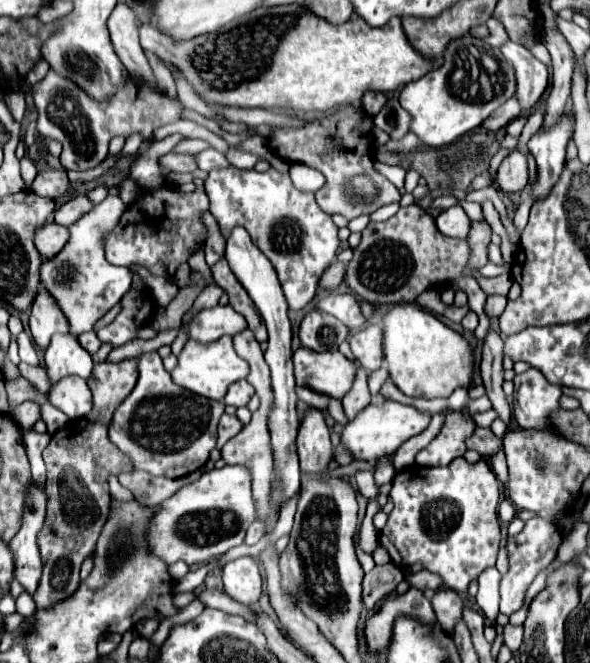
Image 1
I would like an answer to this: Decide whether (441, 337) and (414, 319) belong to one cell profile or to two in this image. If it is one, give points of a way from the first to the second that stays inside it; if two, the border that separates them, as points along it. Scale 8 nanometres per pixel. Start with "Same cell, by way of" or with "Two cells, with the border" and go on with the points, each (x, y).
Same cell, by way of (432, 331)

